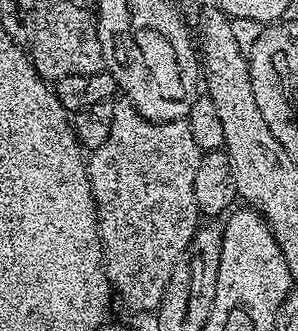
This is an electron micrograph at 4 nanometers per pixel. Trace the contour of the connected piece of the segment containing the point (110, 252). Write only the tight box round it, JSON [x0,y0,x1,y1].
[87,97,201,312]

